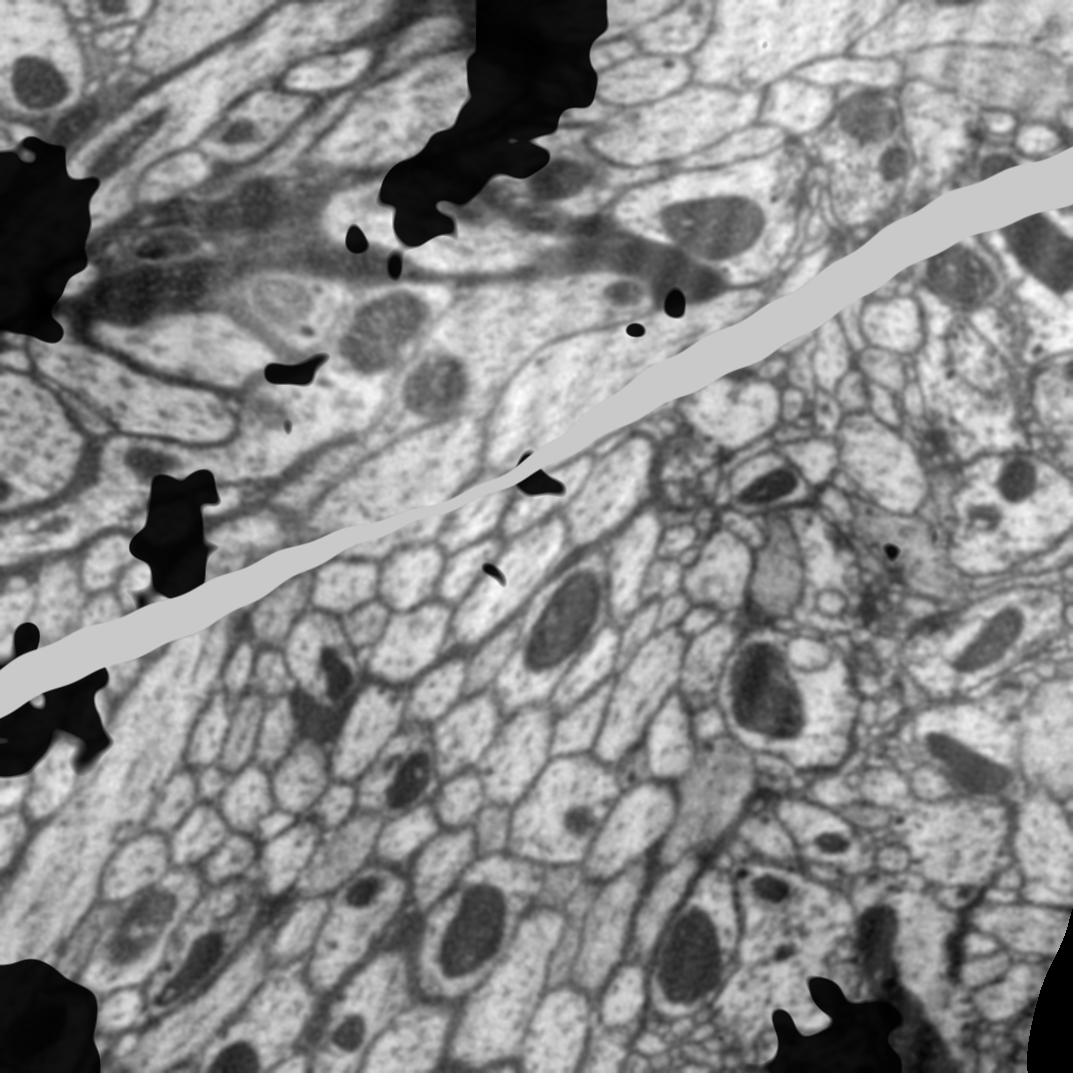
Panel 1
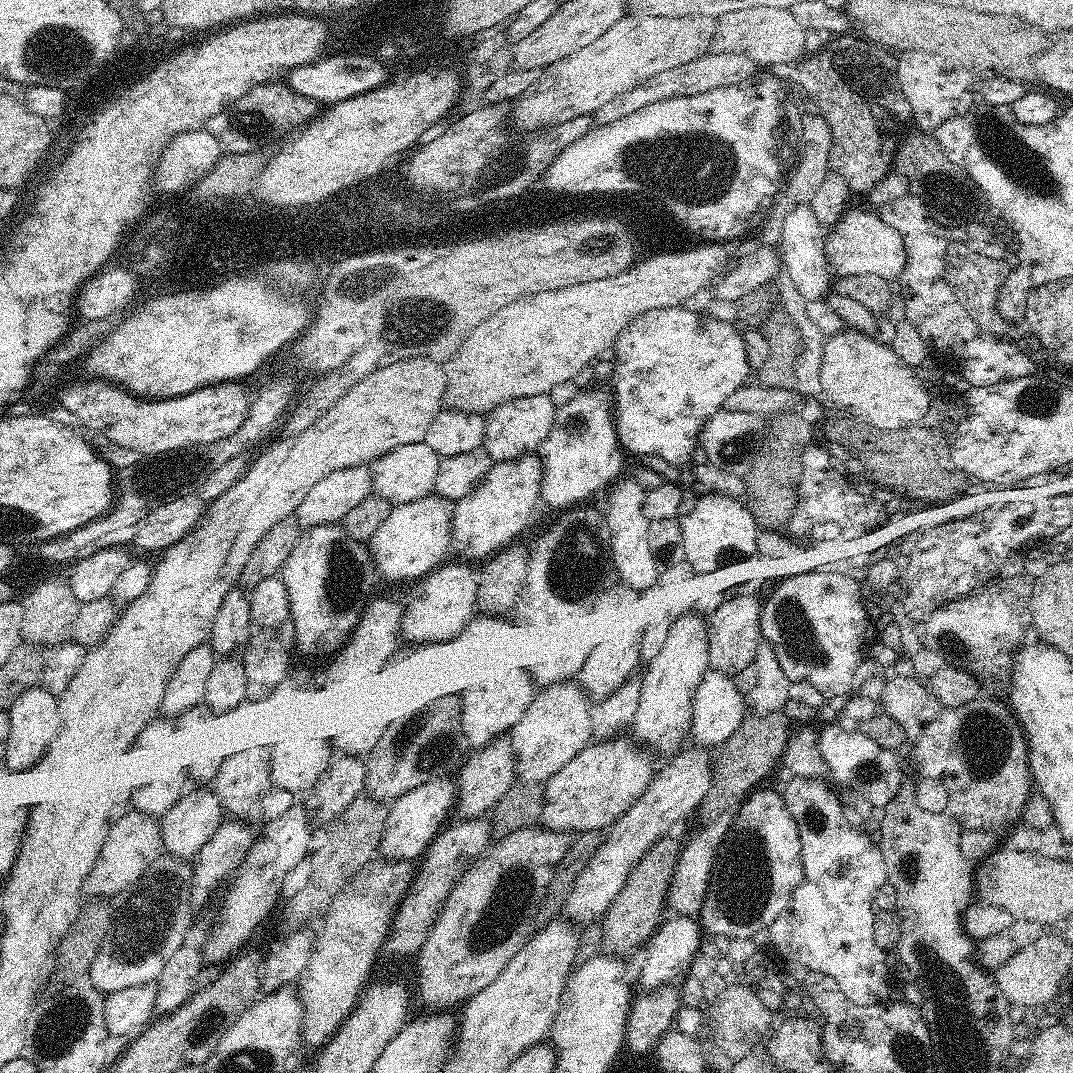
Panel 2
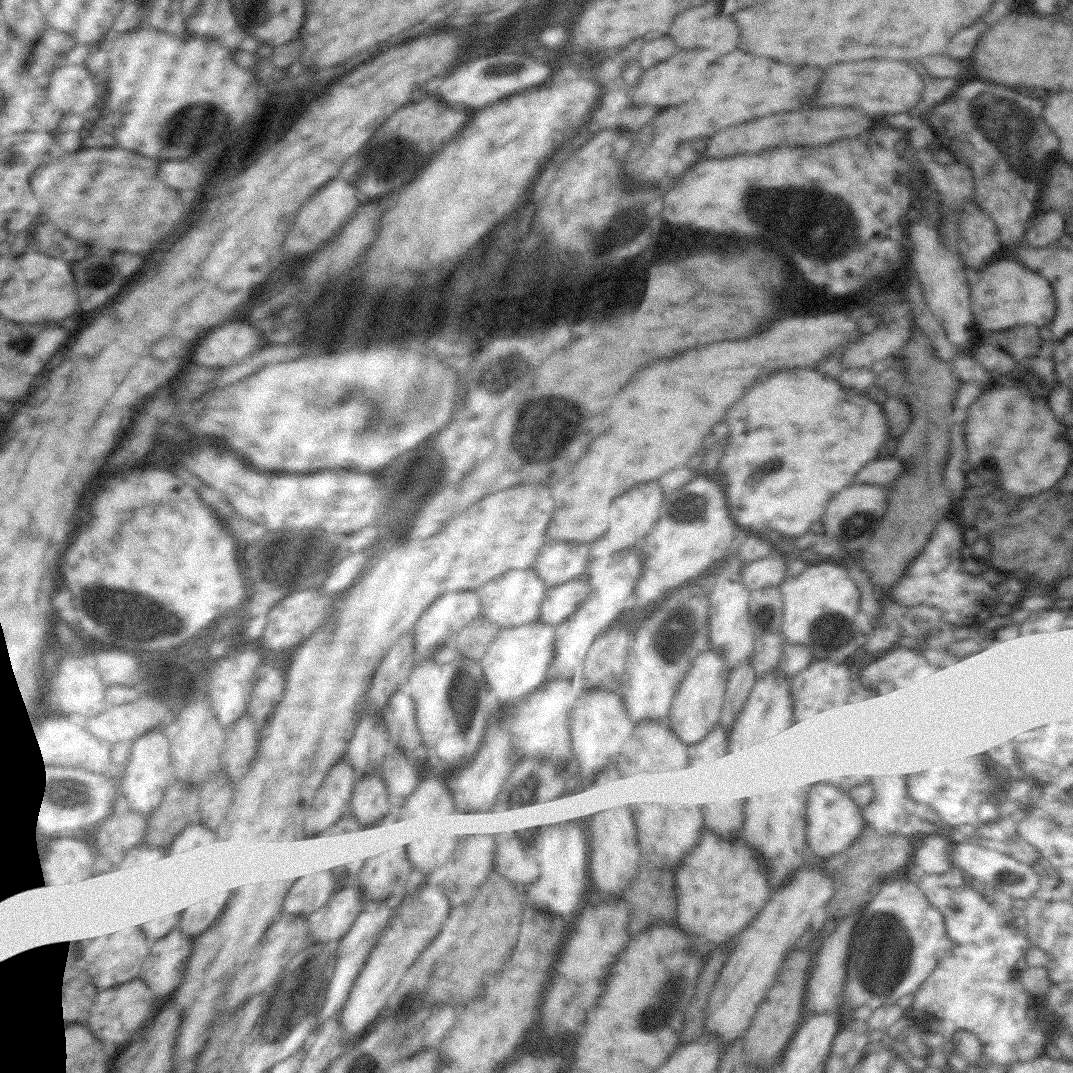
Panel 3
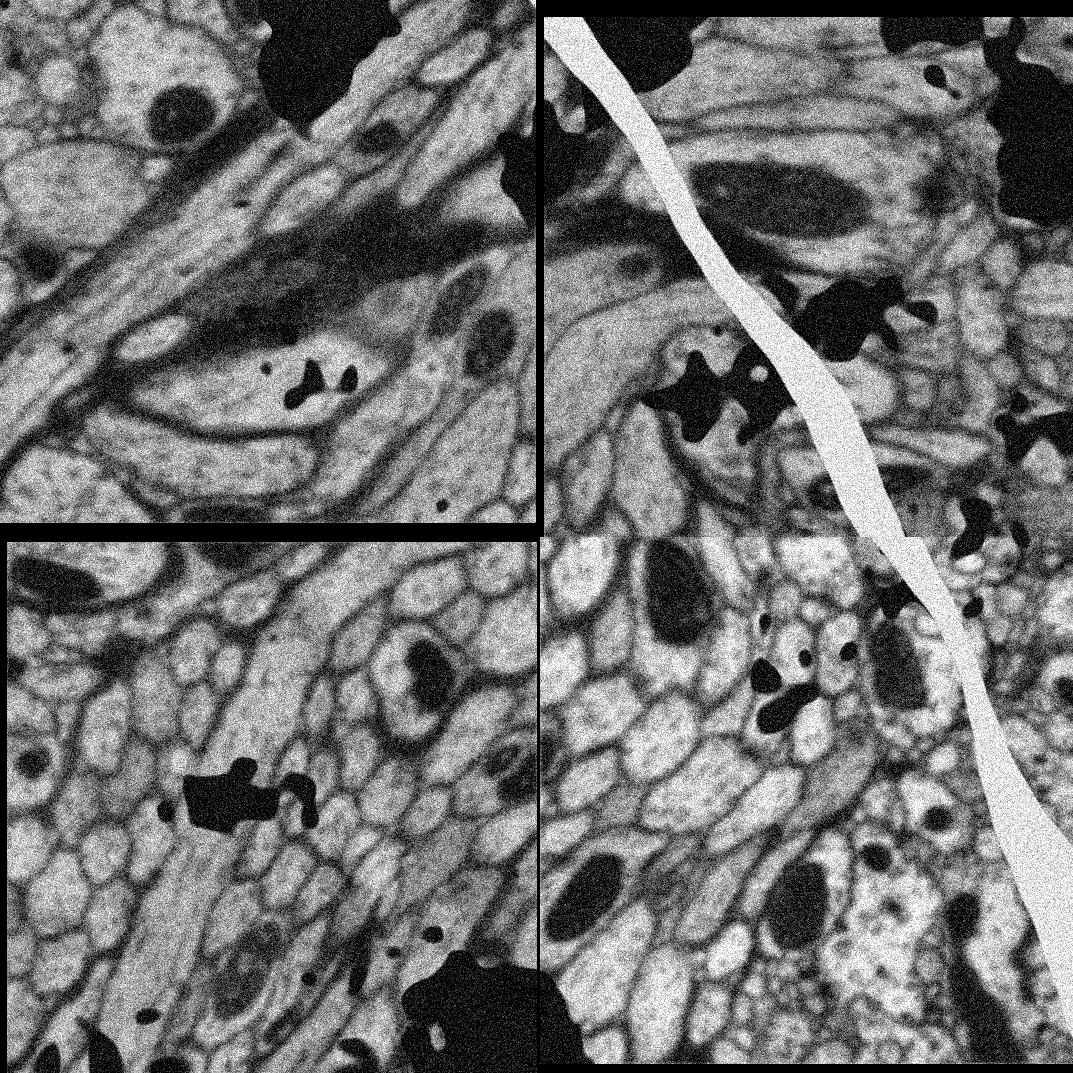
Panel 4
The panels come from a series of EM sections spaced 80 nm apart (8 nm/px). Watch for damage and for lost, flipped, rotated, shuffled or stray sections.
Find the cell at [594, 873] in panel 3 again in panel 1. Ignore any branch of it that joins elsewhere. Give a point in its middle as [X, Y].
[461, 799]

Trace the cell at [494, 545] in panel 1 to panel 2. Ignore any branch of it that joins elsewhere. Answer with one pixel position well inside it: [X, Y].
[456, 476]

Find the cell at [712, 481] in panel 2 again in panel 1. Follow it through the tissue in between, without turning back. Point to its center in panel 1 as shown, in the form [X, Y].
[747, 528]

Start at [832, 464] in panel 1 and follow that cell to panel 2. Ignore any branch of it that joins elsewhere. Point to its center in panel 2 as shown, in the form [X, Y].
[755, 399]

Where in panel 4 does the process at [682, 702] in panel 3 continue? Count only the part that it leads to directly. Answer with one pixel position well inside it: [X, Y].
[730, 656]

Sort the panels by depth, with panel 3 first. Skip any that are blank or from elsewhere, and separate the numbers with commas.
3, 2, 4, 1

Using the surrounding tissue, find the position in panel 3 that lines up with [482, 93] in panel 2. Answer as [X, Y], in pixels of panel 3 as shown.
[622, 108]

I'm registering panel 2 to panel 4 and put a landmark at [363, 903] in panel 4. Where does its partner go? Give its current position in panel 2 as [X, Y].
[279, 866]

